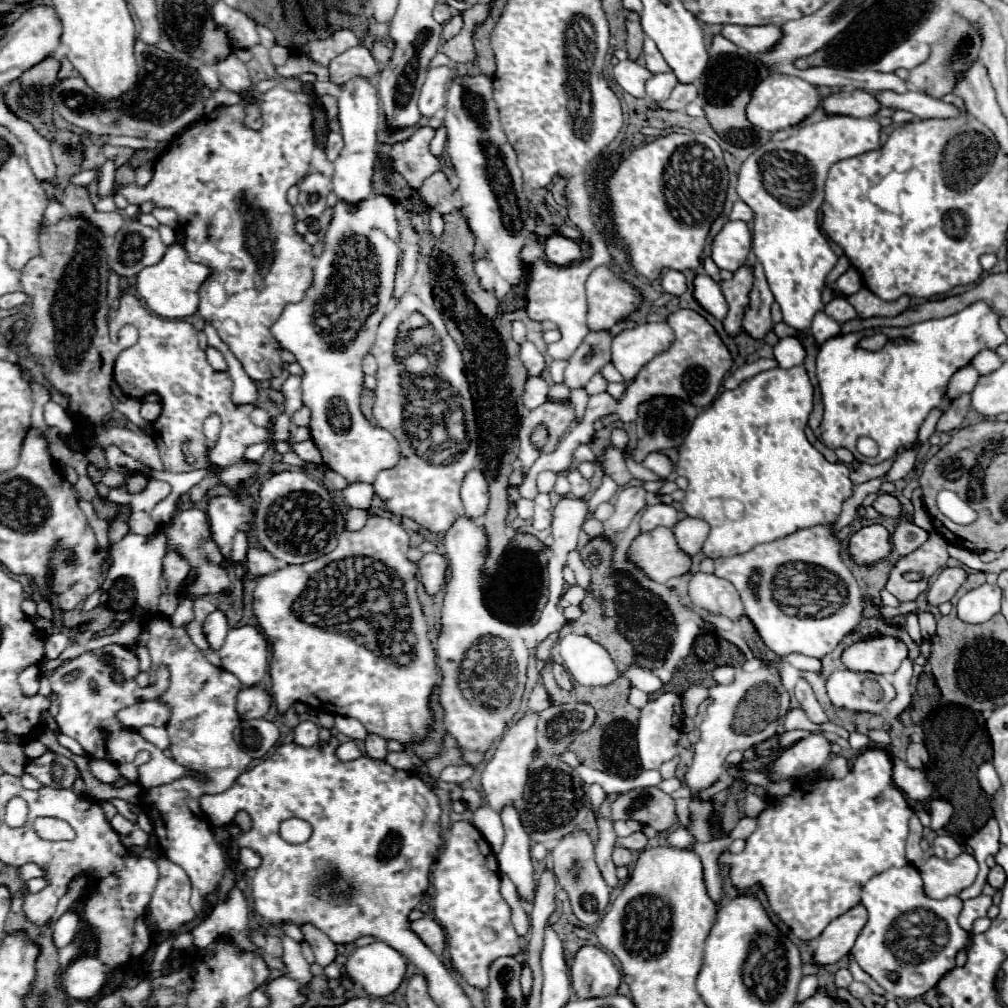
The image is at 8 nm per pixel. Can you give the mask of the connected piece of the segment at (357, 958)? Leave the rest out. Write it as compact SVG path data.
M374 941L366 947L358 947L346 963L346 971L350 975L350 979L358 985L364 987L364 991L372 997L386 997L392 991L398 989L398 985L402 983L404 975L406 975L406 959L402 953L394 951L390 945L382 943L382 941Z

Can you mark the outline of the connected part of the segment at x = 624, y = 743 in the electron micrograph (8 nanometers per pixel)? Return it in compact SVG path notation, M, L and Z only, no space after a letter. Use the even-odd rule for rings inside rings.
M618 679L612 683L612 687L582 687L574 685L572 691L562 691L556 687L556 683L548 683L550 689L550 701L554 705L560 703L590 703L596 709L596 723L588 731L580 733L568 749L578 757L580 763L594 767L598 771L618 775L618 777L632 777L640 771L640 759L638 759L638 749L636 749L636 725L640 717L640 709L632 707L628 703L628 689L630 681L628 679Z

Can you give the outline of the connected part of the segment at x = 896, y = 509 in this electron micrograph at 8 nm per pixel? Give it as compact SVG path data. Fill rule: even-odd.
M878 495L878 499L874 501L874 509L886 517L902 517L904 515L904 509L902 509L902 503L898 501L898 497L894 495Z

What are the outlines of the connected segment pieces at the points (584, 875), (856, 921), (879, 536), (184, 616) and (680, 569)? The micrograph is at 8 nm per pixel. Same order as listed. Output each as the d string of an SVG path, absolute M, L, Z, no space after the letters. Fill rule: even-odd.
M584 831L568 835L568 837L560 839L550 849L550 853L552 853L552 859L554 859L552 871L558 877L560 887L568 893L574 915L580 921L588 923L588 925L594 925L596 921L600 921L604 911L606 911L606 907L608 907L608 901L610 901L610 887L606 885L606 881L602 879L602 875L600 875L600 871L596 867L594 845L592 845L590 837Z
M862 903L852 907L838 919L834 919L826 927L826 931L818 937L814 949L814 961L820 965L828 965L848 955L856 943L856 937L866 927L866 923L868 923L868 911Z
M882 523L858 529L848 543L848 553L858 565L872 565L892 553L892 535Z
M182 601L182 605L176 609L176 613L170 617L170 623L174 627L186 627L190 621L194 619L194 611L192 611L192 603L190 601Z
M668 527L642 533L632 541L630 559L640 565L654 581L668 581L672 577L686 575L692 567L692 557L686 555Z

